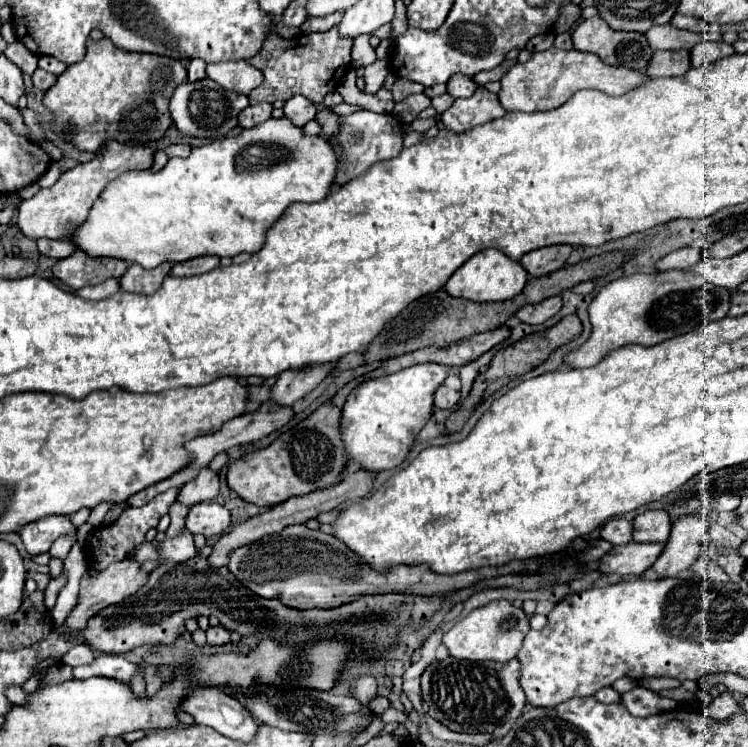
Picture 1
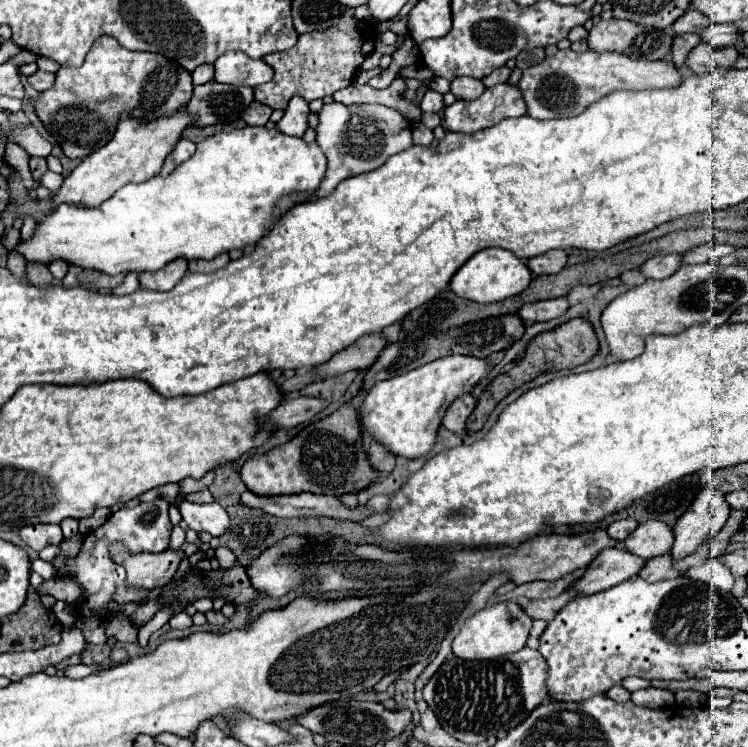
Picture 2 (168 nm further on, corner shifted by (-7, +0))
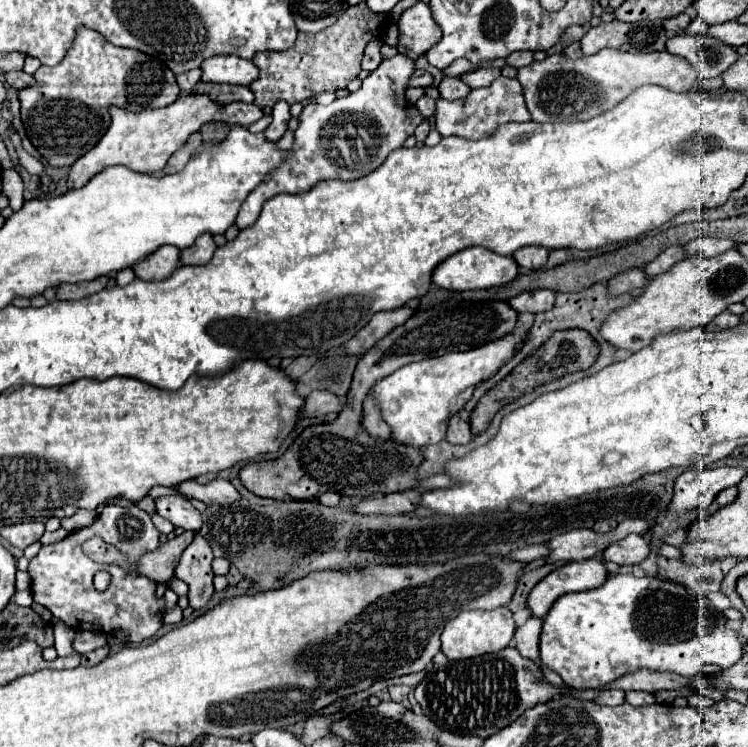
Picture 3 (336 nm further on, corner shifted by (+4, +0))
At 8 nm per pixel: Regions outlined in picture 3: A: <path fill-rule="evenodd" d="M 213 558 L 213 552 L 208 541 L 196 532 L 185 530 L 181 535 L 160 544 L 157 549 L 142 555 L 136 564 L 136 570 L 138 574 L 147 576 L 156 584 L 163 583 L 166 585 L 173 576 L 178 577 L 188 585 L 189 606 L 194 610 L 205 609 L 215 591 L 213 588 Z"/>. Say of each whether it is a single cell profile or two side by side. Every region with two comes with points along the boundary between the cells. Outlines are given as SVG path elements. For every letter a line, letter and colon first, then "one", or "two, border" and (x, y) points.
A: two, border (197, 533), (180, 554), (173, 571), (174, 575)

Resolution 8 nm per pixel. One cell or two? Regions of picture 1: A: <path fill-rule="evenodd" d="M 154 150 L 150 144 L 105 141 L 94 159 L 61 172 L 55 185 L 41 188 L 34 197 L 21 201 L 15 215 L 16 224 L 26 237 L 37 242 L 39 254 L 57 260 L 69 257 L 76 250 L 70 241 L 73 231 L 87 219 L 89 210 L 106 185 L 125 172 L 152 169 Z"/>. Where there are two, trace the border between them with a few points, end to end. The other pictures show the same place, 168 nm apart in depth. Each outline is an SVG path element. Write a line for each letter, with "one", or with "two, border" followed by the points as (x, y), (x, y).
A: two, border (69, 239), (42, 237), (36, 241)

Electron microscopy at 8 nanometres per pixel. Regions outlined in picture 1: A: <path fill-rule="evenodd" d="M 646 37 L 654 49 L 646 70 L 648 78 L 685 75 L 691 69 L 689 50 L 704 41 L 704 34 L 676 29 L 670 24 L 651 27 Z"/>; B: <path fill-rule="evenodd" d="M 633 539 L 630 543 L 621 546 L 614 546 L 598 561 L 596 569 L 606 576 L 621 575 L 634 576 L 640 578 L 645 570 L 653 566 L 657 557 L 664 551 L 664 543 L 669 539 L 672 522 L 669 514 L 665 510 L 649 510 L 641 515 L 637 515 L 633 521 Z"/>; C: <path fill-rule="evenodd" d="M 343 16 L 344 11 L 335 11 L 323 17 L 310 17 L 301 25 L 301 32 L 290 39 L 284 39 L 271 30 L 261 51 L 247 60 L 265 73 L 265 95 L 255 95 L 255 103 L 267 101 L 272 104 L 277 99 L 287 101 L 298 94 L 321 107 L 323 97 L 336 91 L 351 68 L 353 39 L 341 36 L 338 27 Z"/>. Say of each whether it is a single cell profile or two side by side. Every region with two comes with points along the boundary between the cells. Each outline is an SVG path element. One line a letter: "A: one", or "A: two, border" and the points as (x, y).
A: two, border (688, 50), (686, 48), (676, 48), (654, 51)
B: two, border (631, 540), (637, 542), (661, 542), (663, 544)
C: two, border (337, 26), (331, 26), (324, 31), (301, 32)

